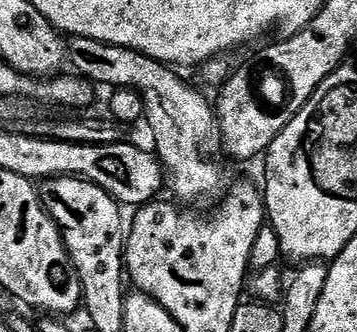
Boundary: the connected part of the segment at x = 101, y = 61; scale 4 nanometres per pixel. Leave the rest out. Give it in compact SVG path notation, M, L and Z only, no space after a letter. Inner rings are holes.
M73 36L65 44L69 64L84 80L96 86L108 84L108 89L131 88L143 100L145 124L155 135L153 151L163 165L178 199L199 200L211 196L223 180L219 164L211 160L211 143L217 140L217 117L212 101L207 101L191 84L178 76L174 67L149 58L137 50L97 42L93 38Z

